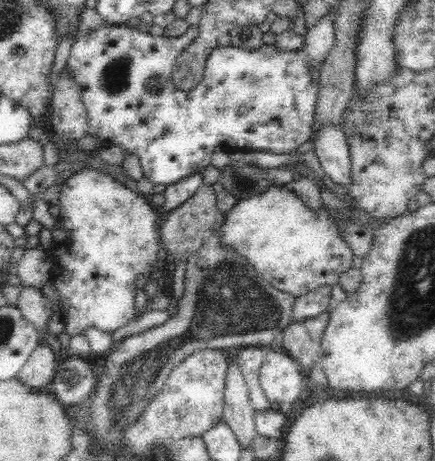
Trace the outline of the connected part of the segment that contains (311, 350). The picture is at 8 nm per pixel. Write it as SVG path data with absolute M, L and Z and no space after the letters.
M326 311L309 320L292 322L283 330L283 350L297 361L304 374L309 375L320 358L320 344L329 320L330 312Z

